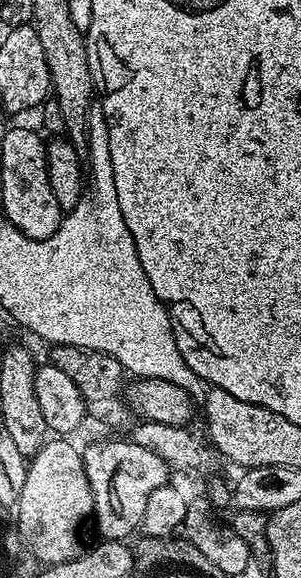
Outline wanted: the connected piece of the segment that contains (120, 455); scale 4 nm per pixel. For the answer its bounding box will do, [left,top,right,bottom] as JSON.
[82,439,168,541]

